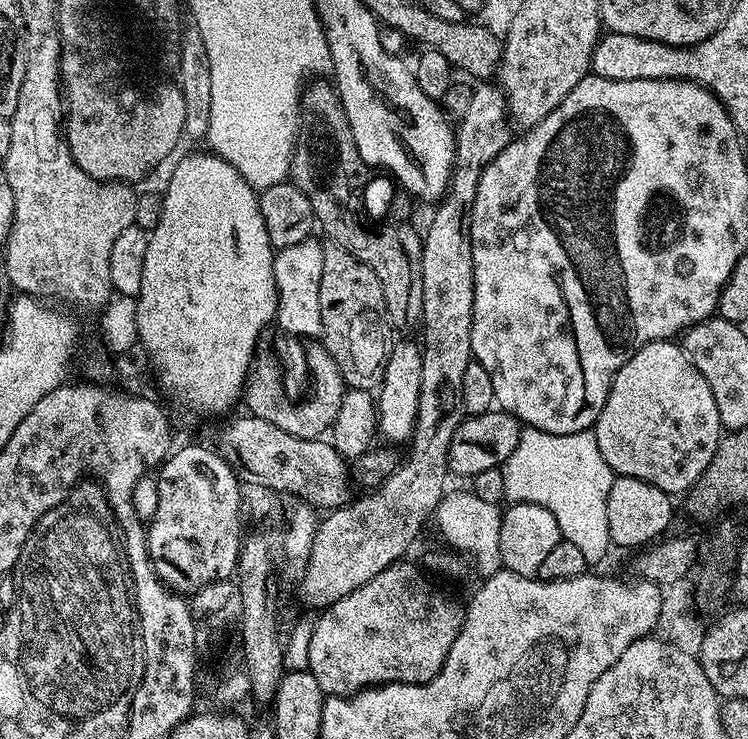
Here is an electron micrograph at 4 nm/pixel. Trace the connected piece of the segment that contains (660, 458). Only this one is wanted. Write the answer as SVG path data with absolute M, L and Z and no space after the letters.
M655 340L642 346L642 350L618 370L594 431L598 450L602 450L602 458L606 458L616 476L650 482L650 486L658 486L658 490L669 494L687 493L694 482L698 482L706 466L710 466L710 458L714 458L714 450L722 435L718 406L714 403L714 394L710 394L706 378L698 374L683 347L672 340Z

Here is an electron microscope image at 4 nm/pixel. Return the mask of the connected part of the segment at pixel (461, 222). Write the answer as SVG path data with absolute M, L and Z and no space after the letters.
M480 82L473 87L472 97L470 98L470 106L466 106L464 115L459 117L456 133L456 163L452 165L452 177L448 180L448 190L444 193L442 199L435 205L436 213L432 216L432 221L428 224L428 229L423 229L422 232L422 247L420 249L420 269L422 270L422 329L424 328L424 340L422 339L422 386L418 390L418 414L416 415L416 425L412 428L410 437L410 445L412 449L401 459L400 465L388 475L385 480L377 488L365 491L363 494L357 495L355 498L343 504L341 508L331 509L327 513L328 516L319 521L316 527L316 533L313 538L313 546L303 565L304 573L300 576L300 596L304 599L304 604L308 608L316 608L315 610L323 610L329 608L334 602L338 602L342 598L346 598L346 594L350 594L354 590L358 590L358 586L366 586L366 582L370 582L370 578L374 578L378 574L382 574L382 570L386 570L390 565L403 561L404 556L408 552L408 547L416 540L416 535L424 528L424 523L431 521L436 515L436 508L440 504L440 499L444 496L446 485L444 483L450 480L448 470L448 455L450 454L450 442L454 438L454 434L458 430L458 426L466 419L464 411L464 403L462 402L462 377L466 375L466 366L473 363L474 357L472 354L472 343L470 342L470 334L472 333L472 319L474 318L474 258L472 257L472 247L470 246L470 222L472 221L472 211L474 210L474 197L478 195L478 178L480 172L490 162L494 162L494 158L498 158L498 154L502 154L502 150L514 138L513 129L510 127L510 117L508 115L508 103L504 101L504 93L499 87L492 82Z

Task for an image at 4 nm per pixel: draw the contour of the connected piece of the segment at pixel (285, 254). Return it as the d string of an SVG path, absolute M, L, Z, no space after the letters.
M309 238L298 246L286 246L273 255L274 282L276 283L276 318L284 332L292 336L319 337L322 330L322 254L324 244Z

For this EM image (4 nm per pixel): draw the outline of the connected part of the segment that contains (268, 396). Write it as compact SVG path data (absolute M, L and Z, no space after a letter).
M311 341L306 350L306 366L310 376L310 392L307 400L294 402L288 398L286 388L281 381L278 360L270 353L259 353L253 359L253 365L249 369L242 393L245 408L251 415L263 418L278 426L280 430L293 434L294 437L317 439L325 435L338 416L338 409L342 404L342 398L347 392L347 385L341 376L341 370L324 345L319 341Z

